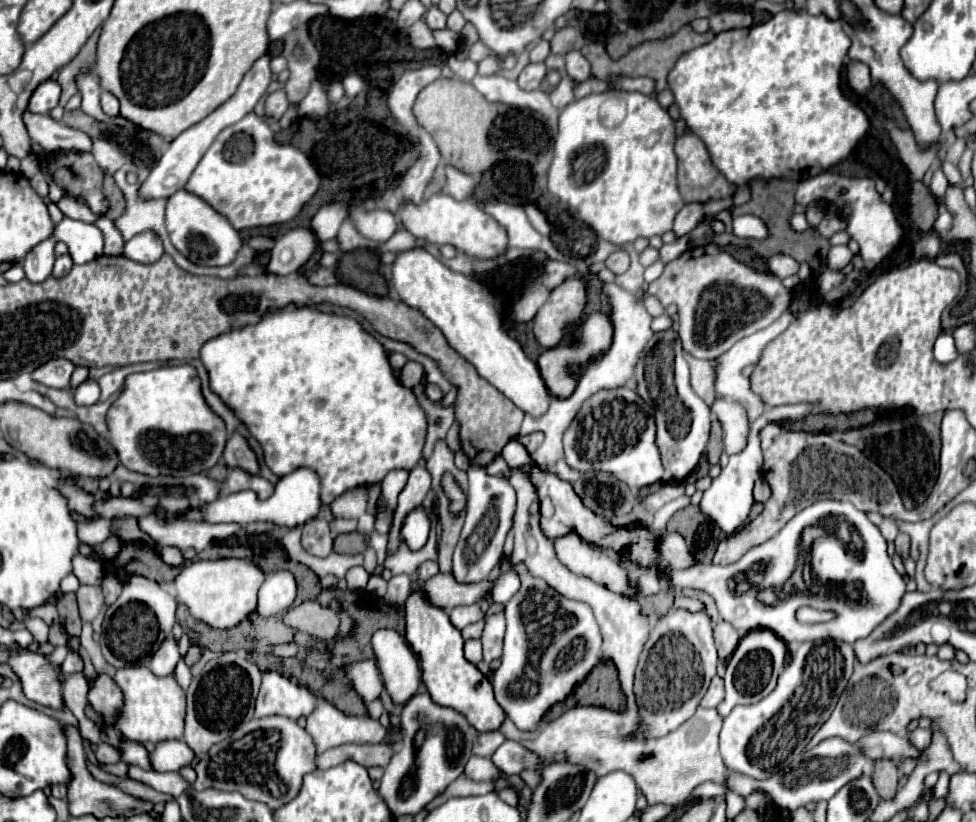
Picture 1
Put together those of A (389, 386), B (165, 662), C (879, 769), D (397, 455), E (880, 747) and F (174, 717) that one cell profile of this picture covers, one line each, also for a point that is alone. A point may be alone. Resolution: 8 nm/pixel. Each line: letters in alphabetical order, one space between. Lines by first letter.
A D
B
C
E
F

